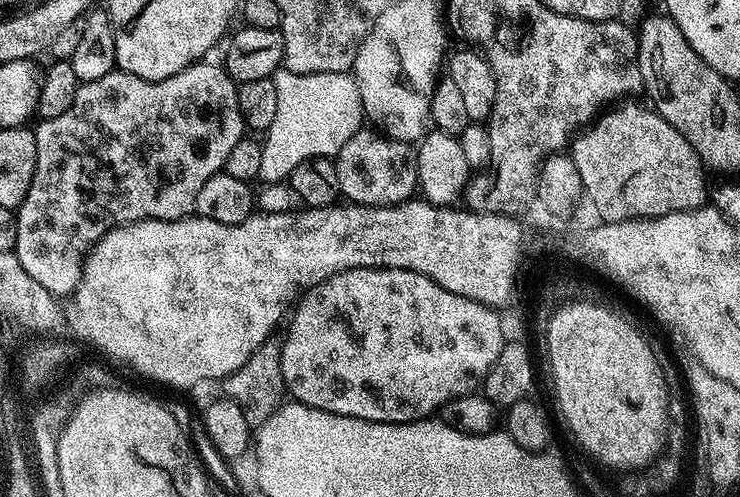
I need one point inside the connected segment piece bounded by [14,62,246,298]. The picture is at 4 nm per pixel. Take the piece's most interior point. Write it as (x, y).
(129, 149)

